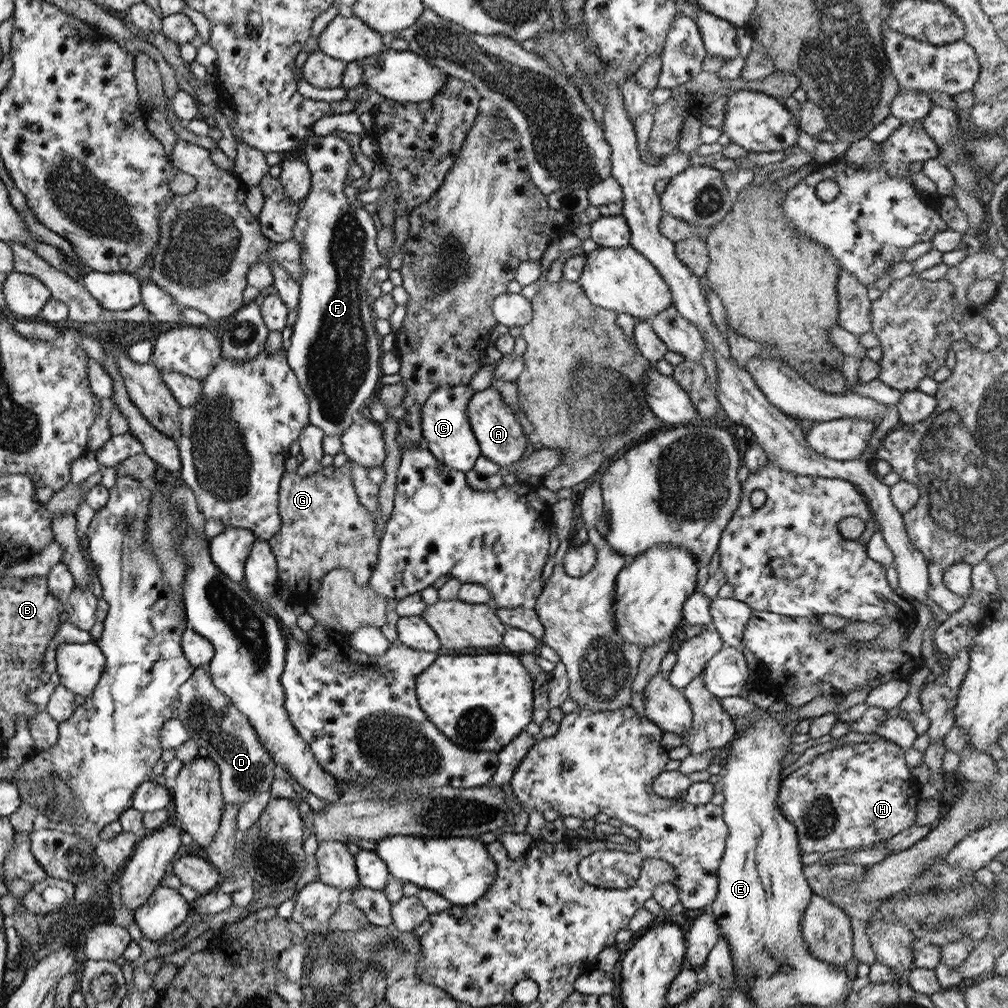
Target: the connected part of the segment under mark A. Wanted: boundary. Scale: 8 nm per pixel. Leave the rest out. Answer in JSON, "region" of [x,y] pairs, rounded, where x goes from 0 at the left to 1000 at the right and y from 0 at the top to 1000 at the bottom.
{"region":[[[486,383],[478,388],[469,389],[469,393],[463,399],[461,410],[463,410],[467,429],[473,436],[477,452],[500,466],[503,466],[505,461],[509,461],[516,454],[523,437],[517,429],[517,423],[513,419],[511,410],[497,396],[491,385]]]}

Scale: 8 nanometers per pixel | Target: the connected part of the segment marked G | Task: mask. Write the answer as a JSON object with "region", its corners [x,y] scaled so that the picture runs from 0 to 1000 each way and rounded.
{"region":[[[344,457],[337,463],[325,461],[317,463],[309,474],[302,475],[291,467],[281,467],[276,481],[276,510],[279,521],[272,531],[264,537],[275,559],[275,571],[283,585],[287,587],[287,599],[305,601],[311,597],[313,587],[316,585],[316,575],[322,567],[330,563],[348,565],[352,579],[362,581],[372,561],[376,536],[371,530],[370,512],[354,497],[354,491],[349,482],[348,459]]]}

